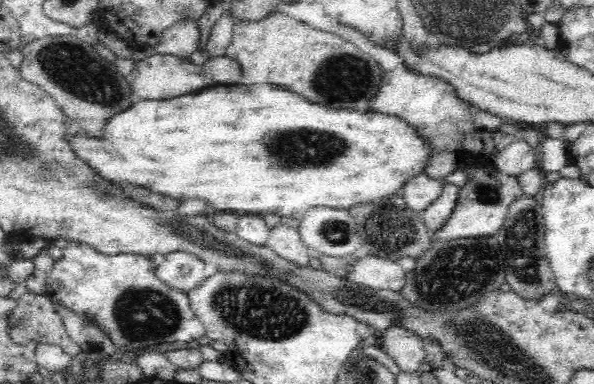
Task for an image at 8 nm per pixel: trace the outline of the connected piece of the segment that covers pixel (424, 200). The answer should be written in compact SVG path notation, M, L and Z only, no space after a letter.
M419 174L405 183L400 195L404 197L409 210L415 210L421 215L429 205L433 204L433 201L437 201L444 184L439 179L430 178L427 174Z

